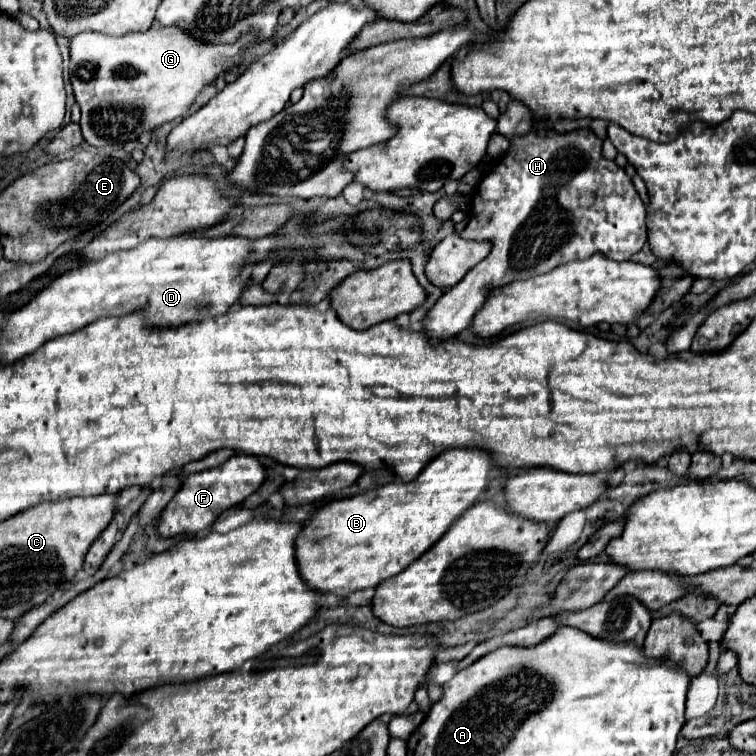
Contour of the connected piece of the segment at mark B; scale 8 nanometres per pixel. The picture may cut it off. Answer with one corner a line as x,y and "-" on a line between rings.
455,448
447,450
435,460
431,460
425,470
409,484
391,482
373,490
359,492
351,498
331,500
329,504
317,508
303,530
295,538
295,560
299,574
305,584
321,594
335,594
347,598
351,592
363,588
375,588
385,578
391,578
415,562
423,552
427,552
469,506
487,488
487,476
493,468
493,460
485,450
477,448

